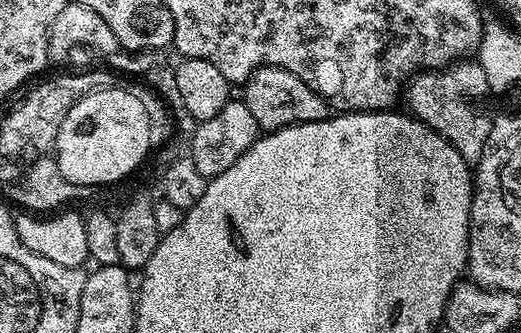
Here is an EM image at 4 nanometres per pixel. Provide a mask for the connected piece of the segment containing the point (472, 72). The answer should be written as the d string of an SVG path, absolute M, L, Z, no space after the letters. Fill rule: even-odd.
M462 58L453 64L447 64L444 68L423 70L418 75L410 77L404 88L404 104L406 100L405 107L409 115L415 116L420 122L439 132L452 146L456 146L460 158L464 158L467 164L474 166L484 154L484 146L488 142L492 115L490 116L489 110L486 109L486 96L490 95L488 78L484 78L484 70L478 65L477 59Z

